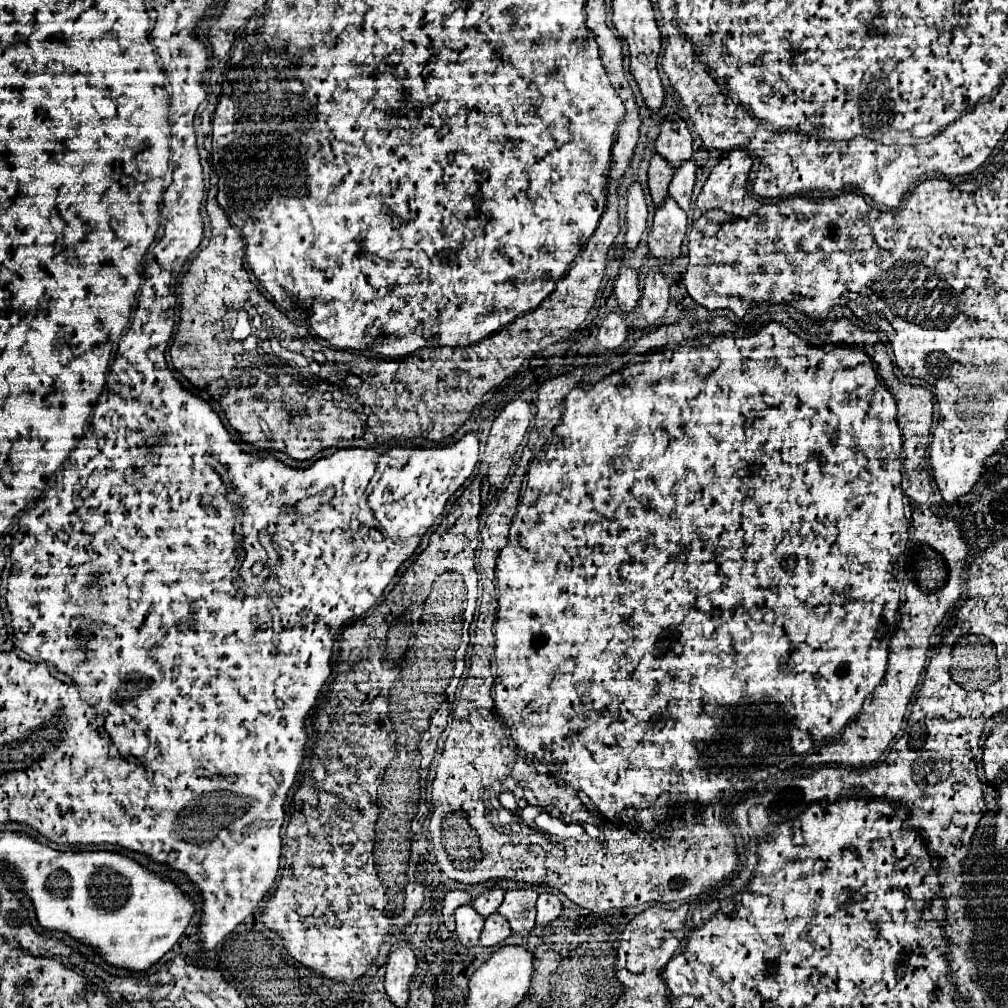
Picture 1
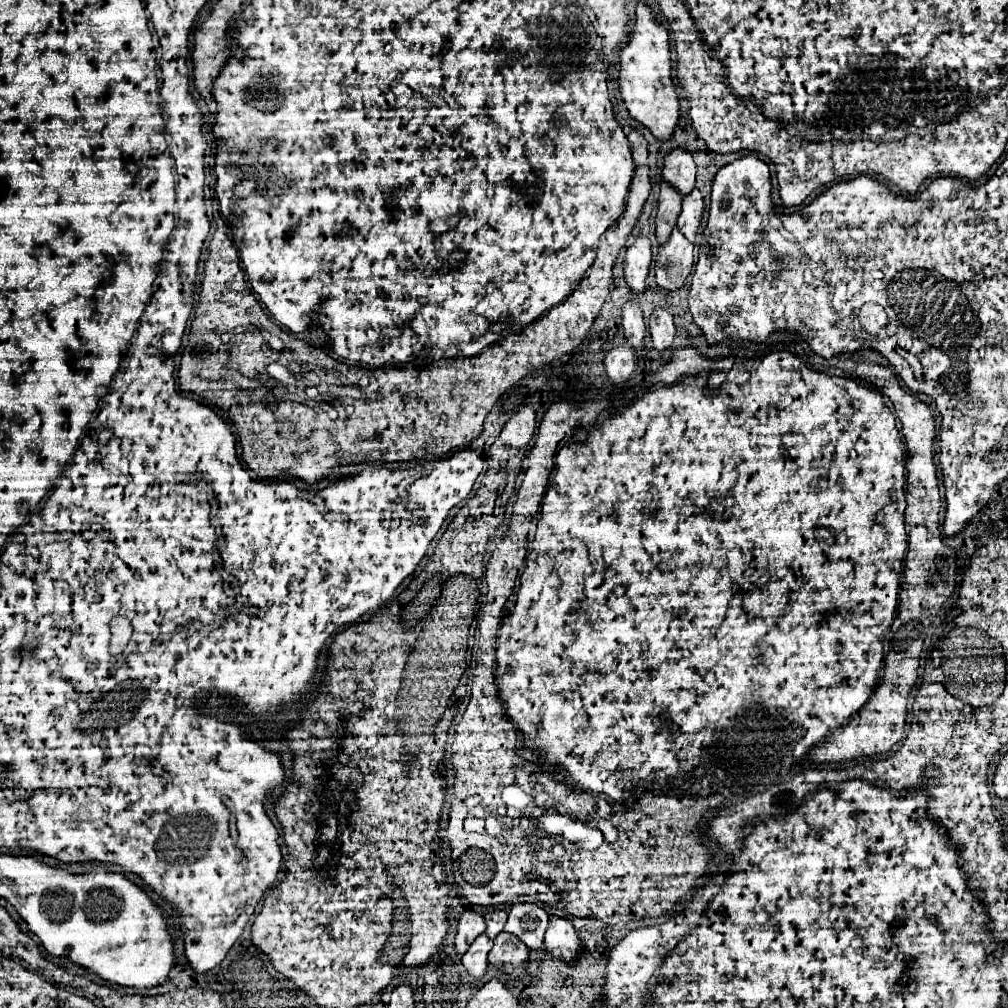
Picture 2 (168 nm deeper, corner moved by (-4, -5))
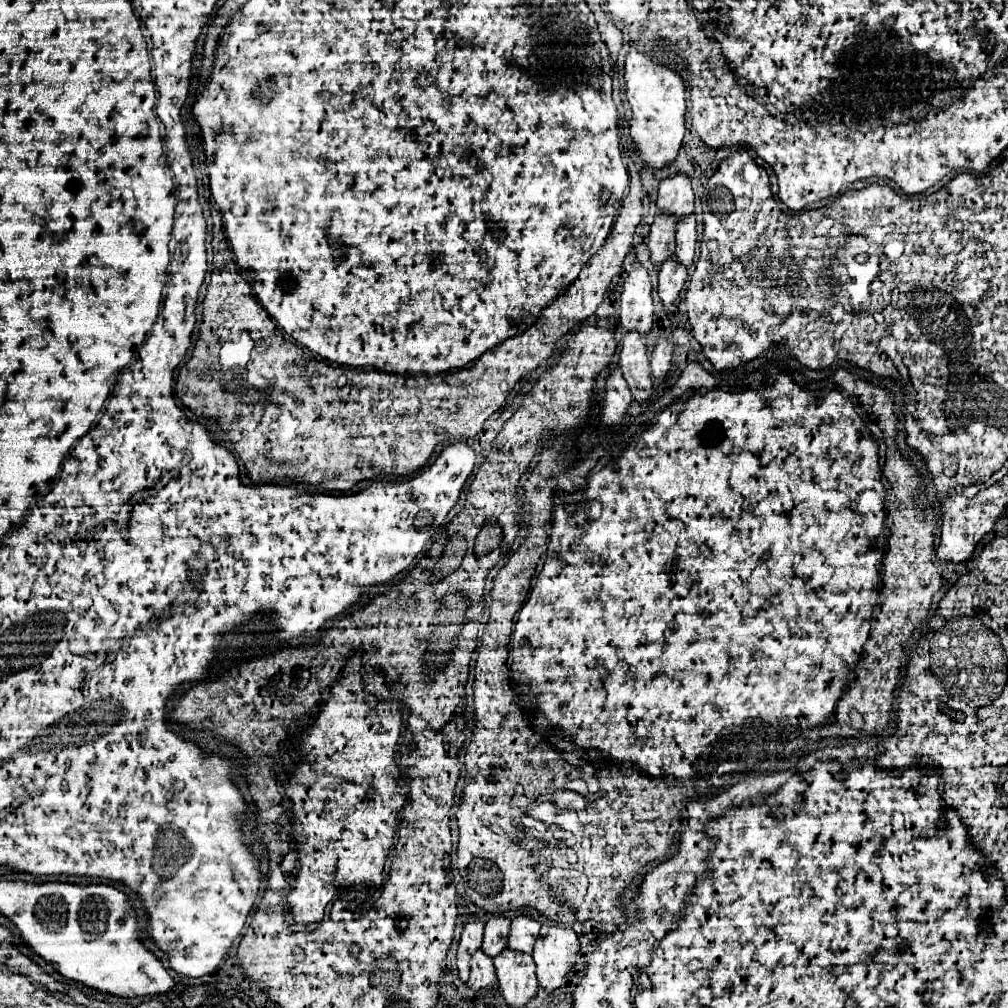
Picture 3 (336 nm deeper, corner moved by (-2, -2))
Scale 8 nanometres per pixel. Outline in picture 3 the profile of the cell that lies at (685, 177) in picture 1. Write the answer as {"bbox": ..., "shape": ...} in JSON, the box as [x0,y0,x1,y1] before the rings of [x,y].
{"bbox":[676,216,696,268],"shape":[[[686,216],[684,220],[678,222],[678,232],[676,232],[676,260],[684,264],[686,268],[692,266],[694,260],[694,248],[696,248],[696,218]]]}

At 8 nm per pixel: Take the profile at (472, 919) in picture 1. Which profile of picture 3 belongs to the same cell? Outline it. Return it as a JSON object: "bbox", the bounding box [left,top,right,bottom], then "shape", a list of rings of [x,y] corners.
{"bbox":[468,952,498,992],"shape":[[[474,952],[472,956],[472,968],[470,968],[470,980],[468,986],[474,992],[482,992],[482,990],[498,990],[498,978],[496,978],[496,970],[492,964],[490,956],[484,956],[484,952]]]}

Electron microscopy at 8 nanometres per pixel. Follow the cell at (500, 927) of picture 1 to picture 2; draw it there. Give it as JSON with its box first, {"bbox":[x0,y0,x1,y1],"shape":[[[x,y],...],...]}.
{"bbox":[488,931,528,979],"shape":[[[502,931],[494,939],[494,947],[488,953],[488,961],[514,979],[524,973],[522,963],[528,961],[528,947],[524,947],[524,943],[516,939],[516,935]]]}

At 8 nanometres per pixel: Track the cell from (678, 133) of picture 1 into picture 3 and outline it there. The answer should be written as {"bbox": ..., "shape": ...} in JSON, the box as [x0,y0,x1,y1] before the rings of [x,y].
{"bbox":[656,174,694,220],"shape":[[[676,174],[672,178],[662,180],[658,200],[656,200],[660,214],[672,214],[676,220],[694,212],[694,194],[690,186],[690,178],[684,174]]]}

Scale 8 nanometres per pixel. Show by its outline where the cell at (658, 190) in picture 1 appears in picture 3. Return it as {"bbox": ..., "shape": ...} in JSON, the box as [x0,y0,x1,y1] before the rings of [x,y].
{"bbox":[650,214,676,270],"shape":[[[658,214],[654,224],[650,226],[650,260],[656,266],[656,270],[660,270],[662,262],[674,256],[674,246],[676,246],[676,218],[674,216],[664,216]]]}

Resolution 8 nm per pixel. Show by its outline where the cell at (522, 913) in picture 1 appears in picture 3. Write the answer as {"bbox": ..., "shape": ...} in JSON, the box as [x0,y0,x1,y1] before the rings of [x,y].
{"bbox":[508,916,540,954],"shape":[[[518,916],[512,920],[508,946],[510,950],[532,954],[532,948],[538,936],[540,936],[540,922],[530,916]]]}

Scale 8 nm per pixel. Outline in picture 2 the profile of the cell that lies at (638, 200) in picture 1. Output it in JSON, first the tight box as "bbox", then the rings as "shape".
{"bbox":[624,235,652,291],"shape":[[[636,235],[634,243],[626,251],[624,259],[624,273],[626,273],[626,283],[634,291],[644,291],[648,269],[652,261],[652,251],[650,251],[650,239],[648,235]]]}

